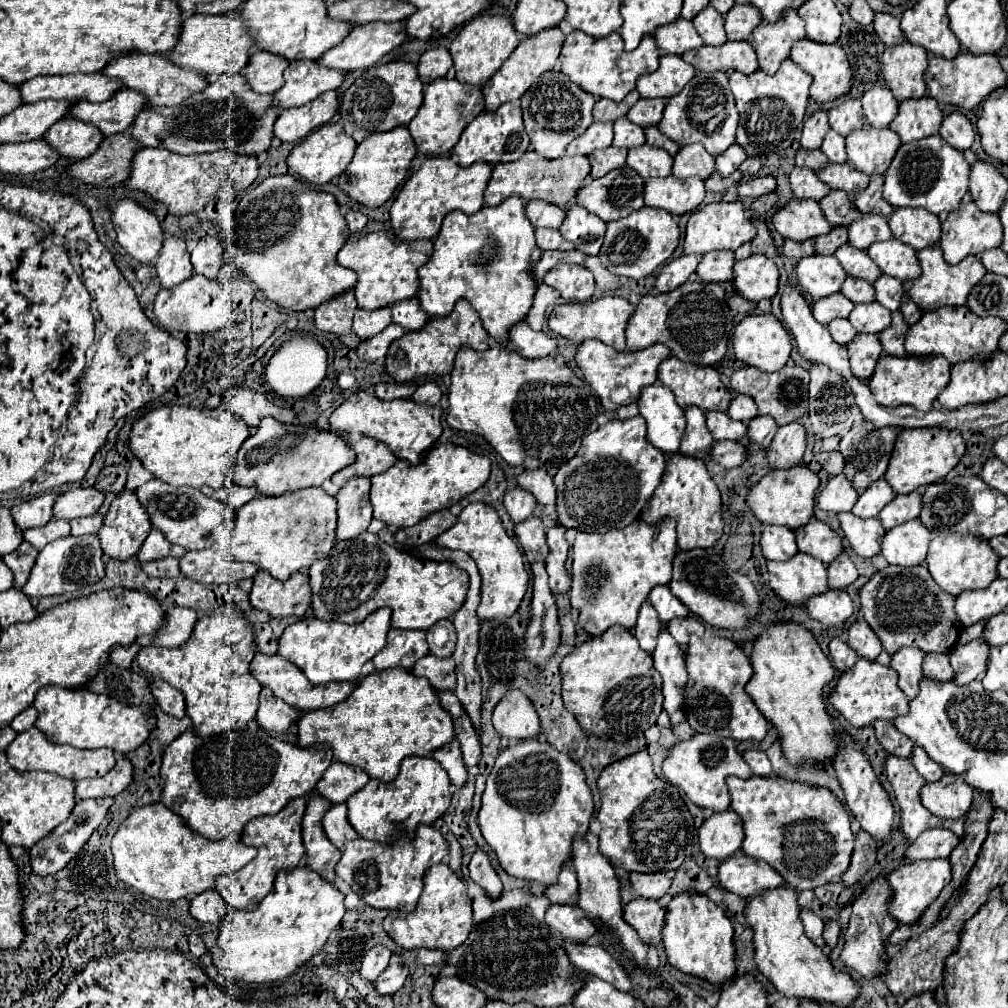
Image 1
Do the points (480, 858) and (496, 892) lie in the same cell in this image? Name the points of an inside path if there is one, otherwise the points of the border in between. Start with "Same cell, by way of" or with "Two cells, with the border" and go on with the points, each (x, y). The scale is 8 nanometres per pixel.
Same cell, by way of (484, 860)

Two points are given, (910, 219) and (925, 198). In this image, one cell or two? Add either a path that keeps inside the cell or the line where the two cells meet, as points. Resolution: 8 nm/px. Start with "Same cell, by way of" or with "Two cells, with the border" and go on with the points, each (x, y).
Two cells, with the border (895, 209), (926, 209), (929, 213), (936, 214), (936, 216), (941, 217)

